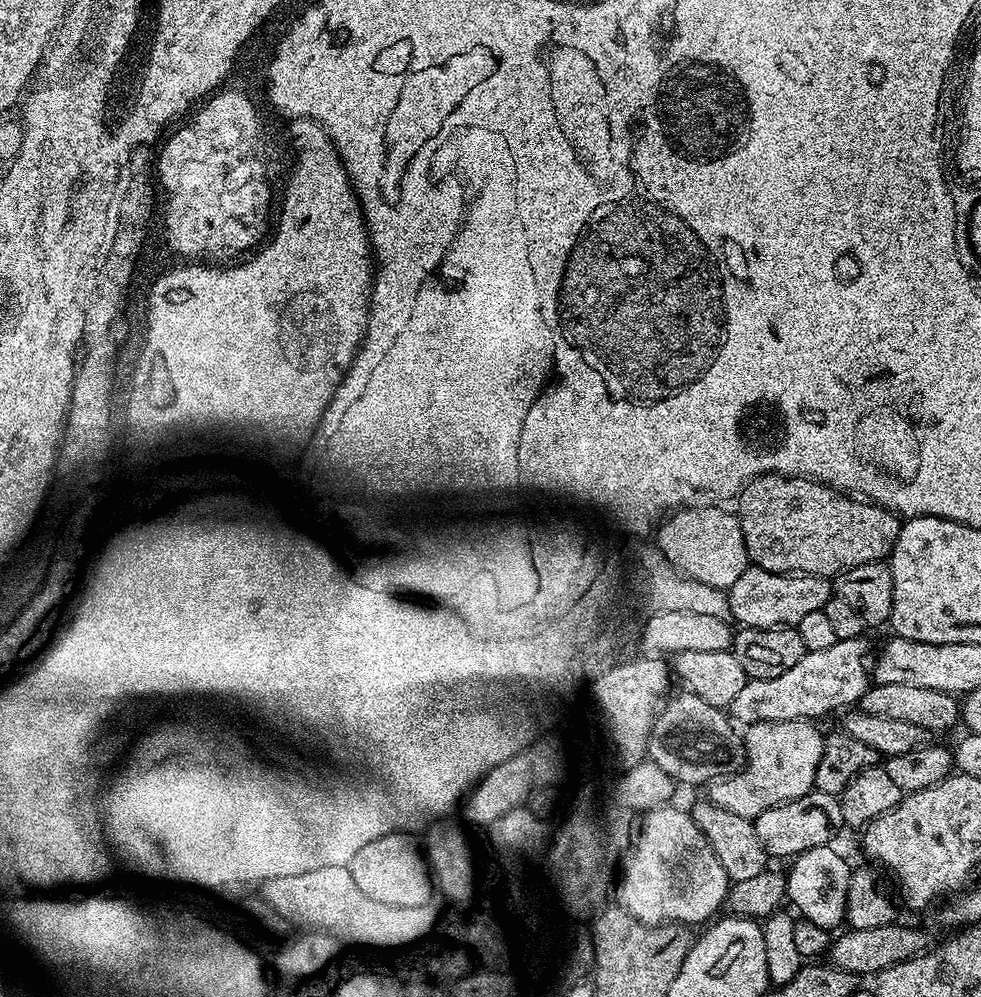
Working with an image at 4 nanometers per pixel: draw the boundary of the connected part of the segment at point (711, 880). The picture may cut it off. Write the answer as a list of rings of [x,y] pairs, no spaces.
[[[672,807],[654,808],[643,817],[640,845],[620,880],[619,907],[643,924],[707,925],[729,899],[728,874],[691,811]]]

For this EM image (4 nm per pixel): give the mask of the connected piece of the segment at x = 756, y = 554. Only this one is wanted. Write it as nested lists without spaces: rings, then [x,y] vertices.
[[[771,472],[754,474],[738,497],[738,515],[753,565],[783,574],[810,574],[835,577],[854,566],[878,560],[878,514],[859,514],[855,508],[844,510],[846,493],[842,486],[821,484],[807,476],[787,476]]]

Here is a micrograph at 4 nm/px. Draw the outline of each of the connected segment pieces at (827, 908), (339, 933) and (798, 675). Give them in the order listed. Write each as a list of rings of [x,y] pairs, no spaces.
[[[832,846],[815,848],[795,857],[791,861],[792,880],[790,876],[790,883],[786,888],[787,899],[790,904],[792,900],[803,919],[829,930],[839,929],[845,923],[848,914],[848,887],[854,871],[853,865],[848,865],[834,849]]]
[[[325,866],[322,870],[310,870],[306,874],[270,878],[262,885],[262,899],[274,906],[281,921],[288,923],[289,920],[297,924],[297,929],[324,932],[327,936],[333,936],[341,945],[357,944],[360,948],[408,948],[419,940],[427,941],[437,931],[436,919],[440,916],[432,902],[422,906],[386,906],[386,902],[366,898],[366,894],[362,894],[362,889],[354,883],[354,874],[348,866]]]
[[[864,638],[837,639],[834,646],[826,646],[826,650],[807,651],[796,666],[776,678],[749,679],[731,705],[735,719],[757,724],[779,720],[812,720],[827,712],[836,712],[839,708],[859,705],[870,687],[870,660],[868,664],[866,641]]]

